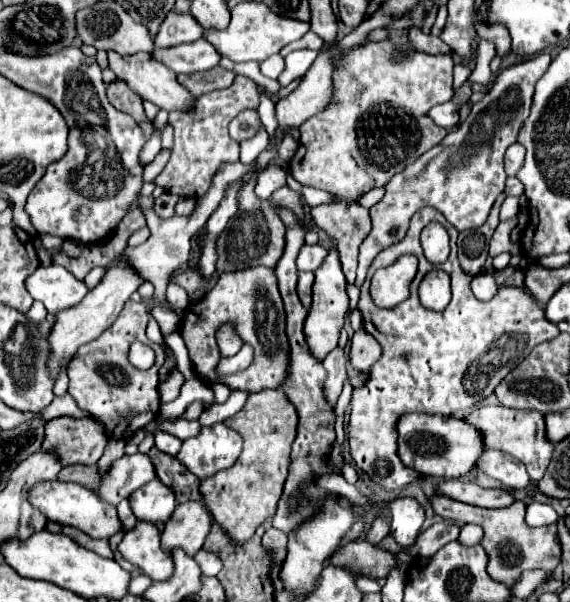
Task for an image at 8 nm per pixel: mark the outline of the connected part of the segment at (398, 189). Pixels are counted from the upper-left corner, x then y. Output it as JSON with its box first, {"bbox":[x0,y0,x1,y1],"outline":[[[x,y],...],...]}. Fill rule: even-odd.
{"bbox":[356,52,553,287],"outline":[[[541,52],[523,64],[501,70],[495,76],[485,98],[471,106],[467,120],[459,128],[453,128],[447,134],[445,144],[449,146],[445,146],[441,154],[437,154],[419,176],[403,178],[403,174],[397,174],[387,182],[385,198],[371,208],[373,230],[359,248],[356,286],[360,287],[363,284],[367,268],[381,250],[403,240],[411,216],[421,206],[437,208],[459,232],[473,230],[485,224],[495,198],[505,190],[505,178],[507,178],[503,170],[505,150],[517,140],[519,128],[529,116],[535,84],[547,72],[551,60],[553,58],[549,52]],[[391,228],[397,228],[395,236],[389,234]]]}

